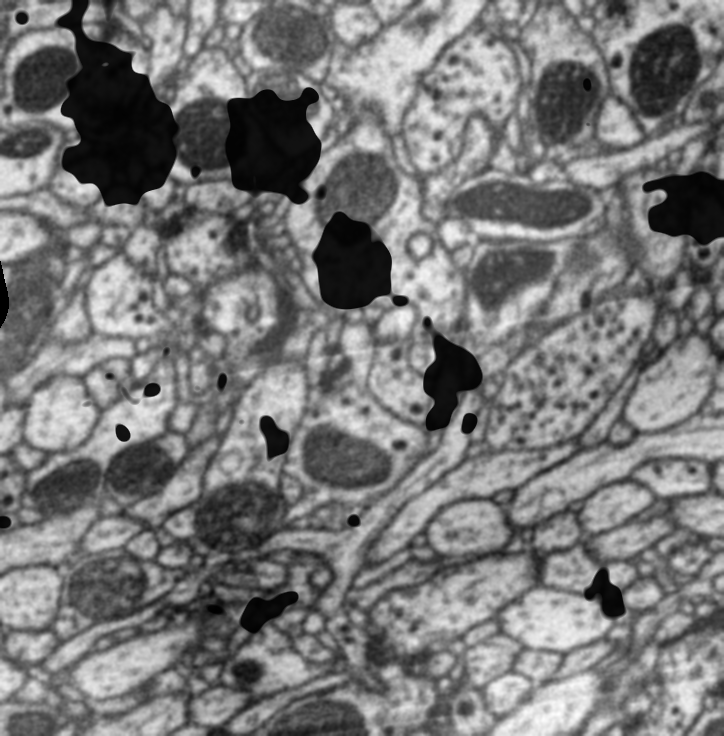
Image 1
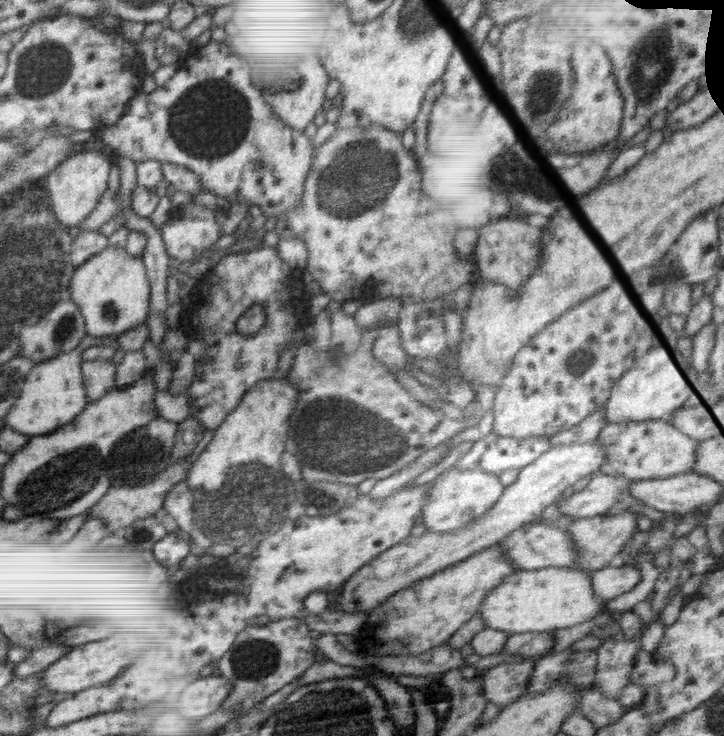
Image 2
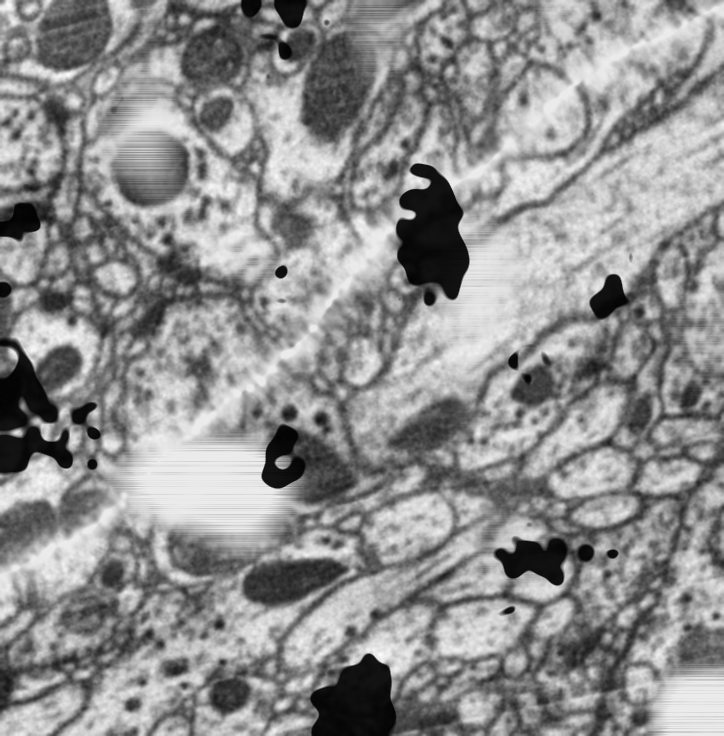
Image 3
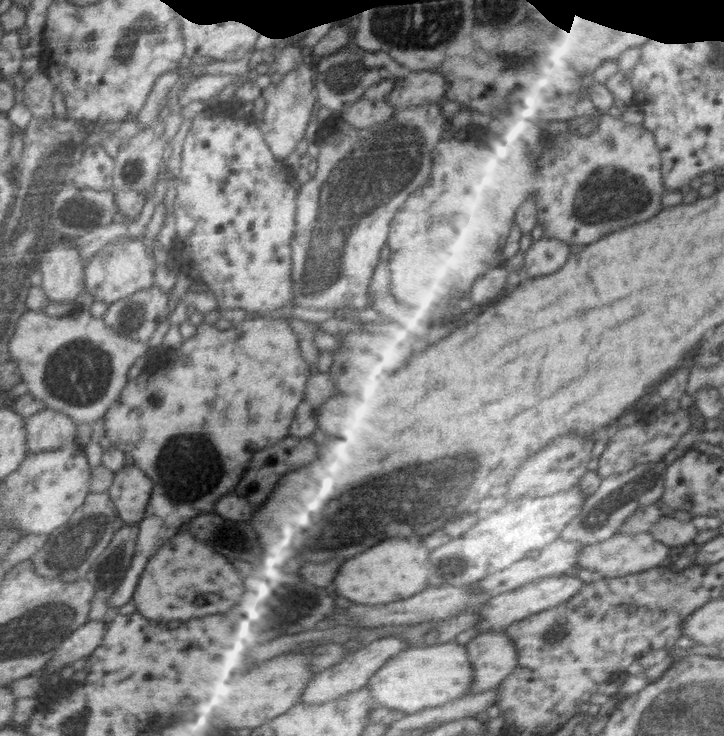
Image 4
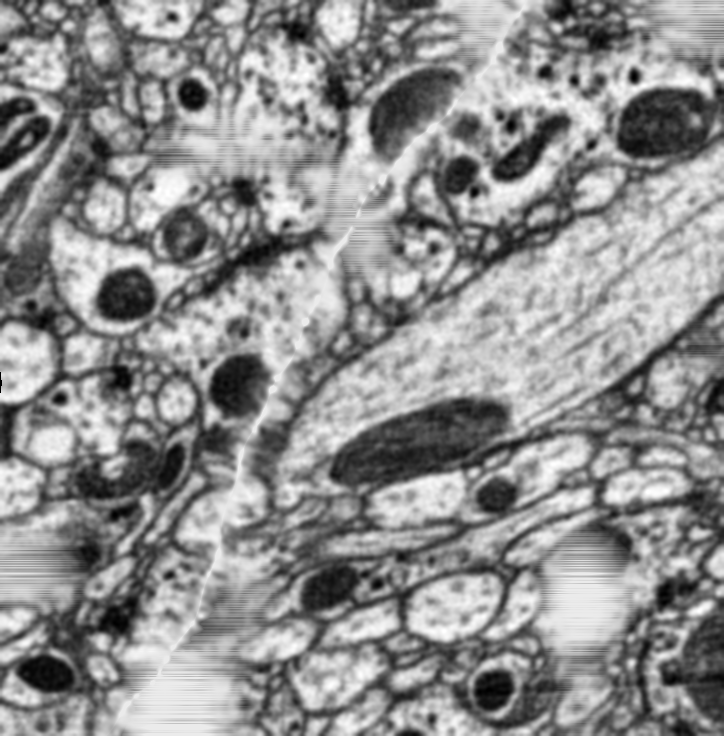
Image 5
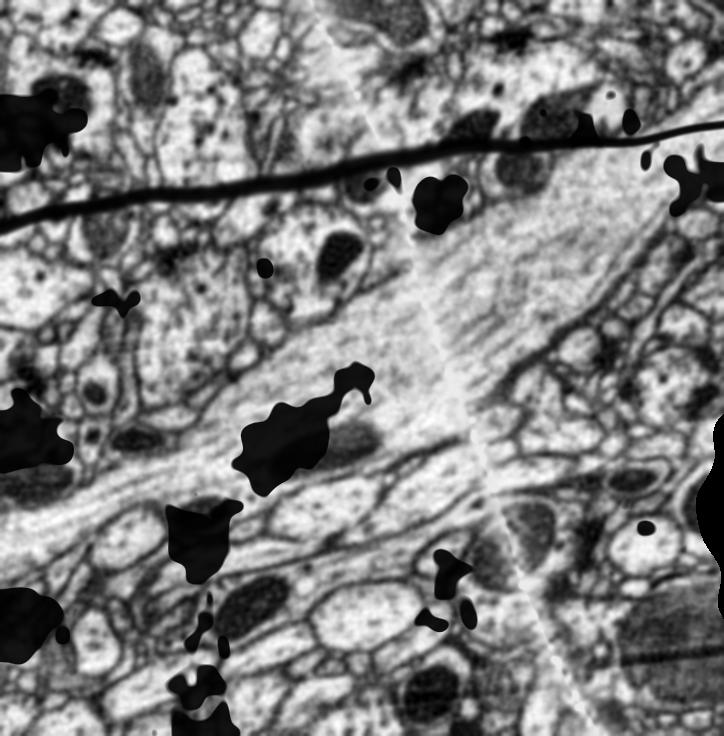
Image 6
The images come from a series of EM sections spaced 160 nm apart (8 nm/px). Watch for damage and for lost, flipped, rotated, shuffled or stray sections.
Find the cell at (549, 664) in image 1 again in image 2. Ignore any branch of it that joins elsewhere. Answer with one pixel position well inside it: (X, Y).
(534, 645)

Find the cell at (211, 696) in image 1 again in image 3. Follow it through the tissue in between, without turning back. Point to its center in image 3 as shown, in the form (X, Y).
(172, 734)

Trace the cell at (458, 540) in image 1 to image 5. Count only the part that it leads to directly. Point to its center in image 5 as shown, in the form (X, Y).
(431, 498)

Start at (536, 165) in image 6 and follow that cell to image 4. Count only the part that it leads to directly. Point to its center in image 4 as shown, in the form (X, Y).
(546, 257)

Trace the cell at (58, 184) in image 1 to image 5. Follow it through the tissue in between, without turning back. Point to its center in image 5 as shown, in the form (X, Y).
(107, 204)

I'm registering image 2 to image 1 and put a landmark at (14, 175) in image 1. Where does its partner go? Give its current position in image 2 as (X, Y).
(16, 164)

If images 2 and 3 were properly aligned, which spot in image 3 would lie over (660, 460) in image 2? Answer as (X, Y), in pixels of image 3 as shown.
(626, 478)

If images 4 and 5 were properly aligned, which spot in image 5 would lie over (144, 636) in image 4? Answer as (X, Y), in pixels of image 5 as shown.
(198, 558)

